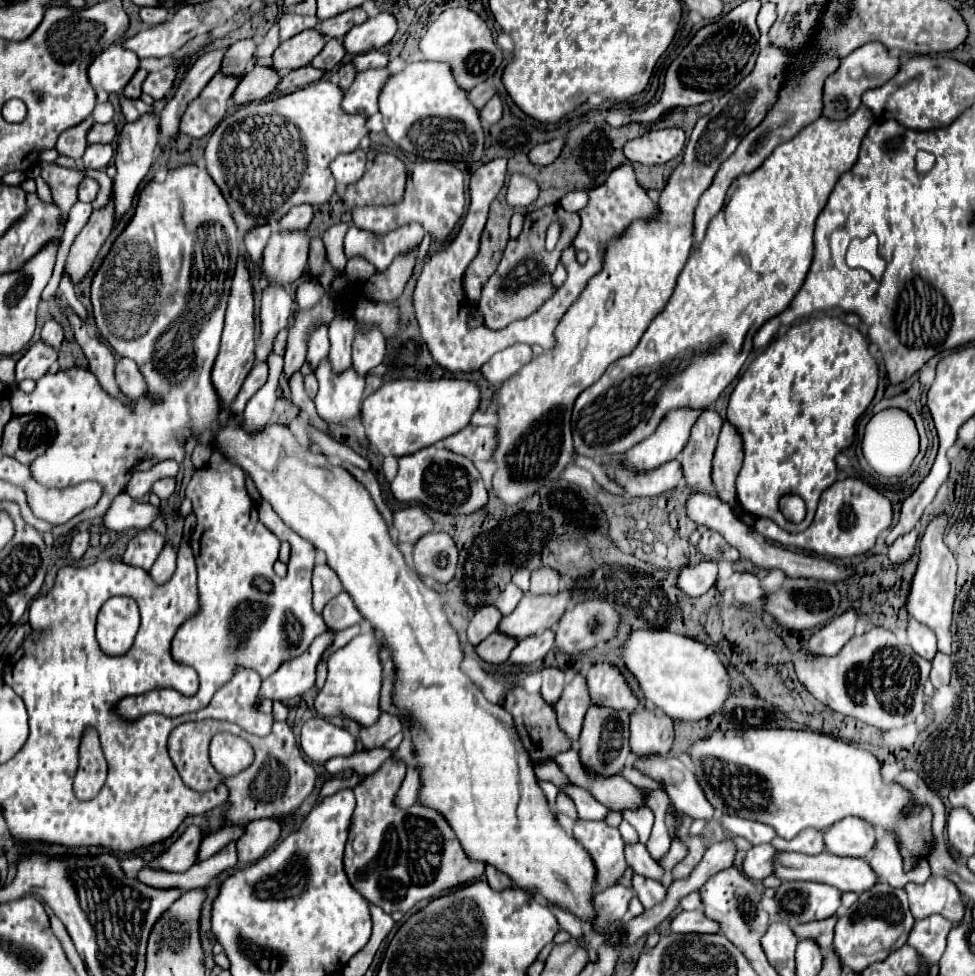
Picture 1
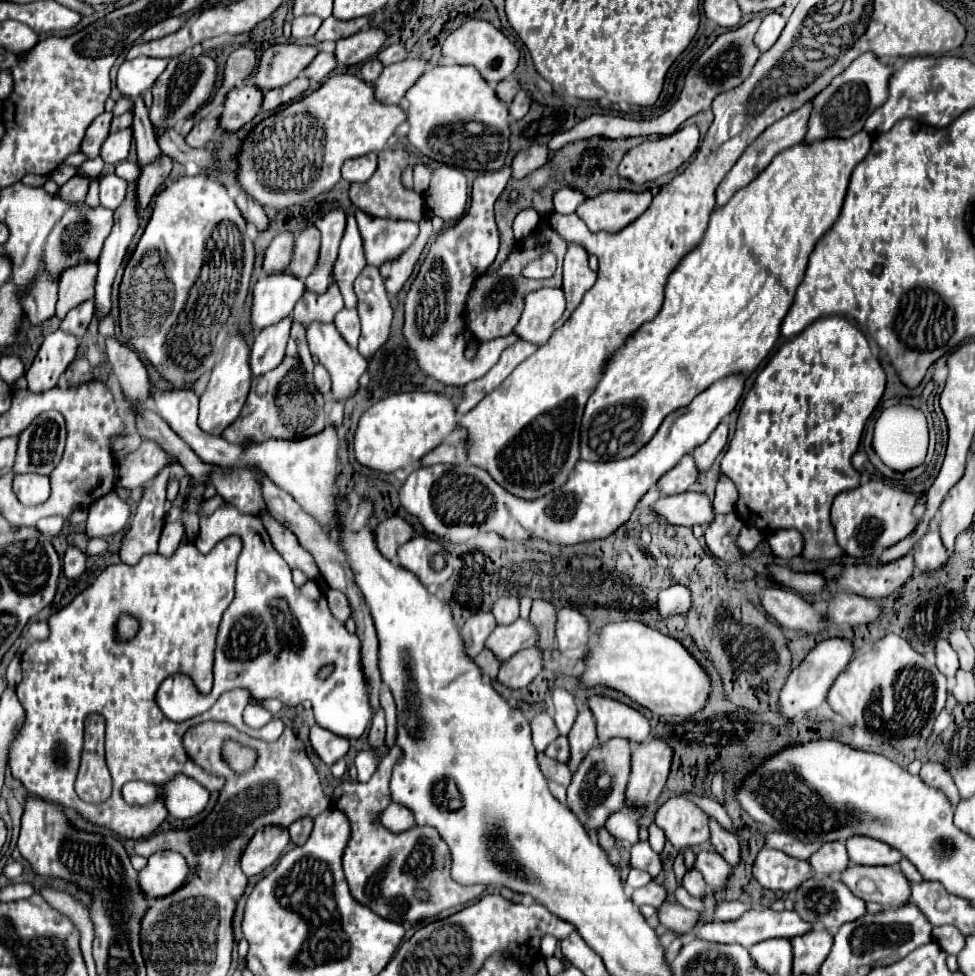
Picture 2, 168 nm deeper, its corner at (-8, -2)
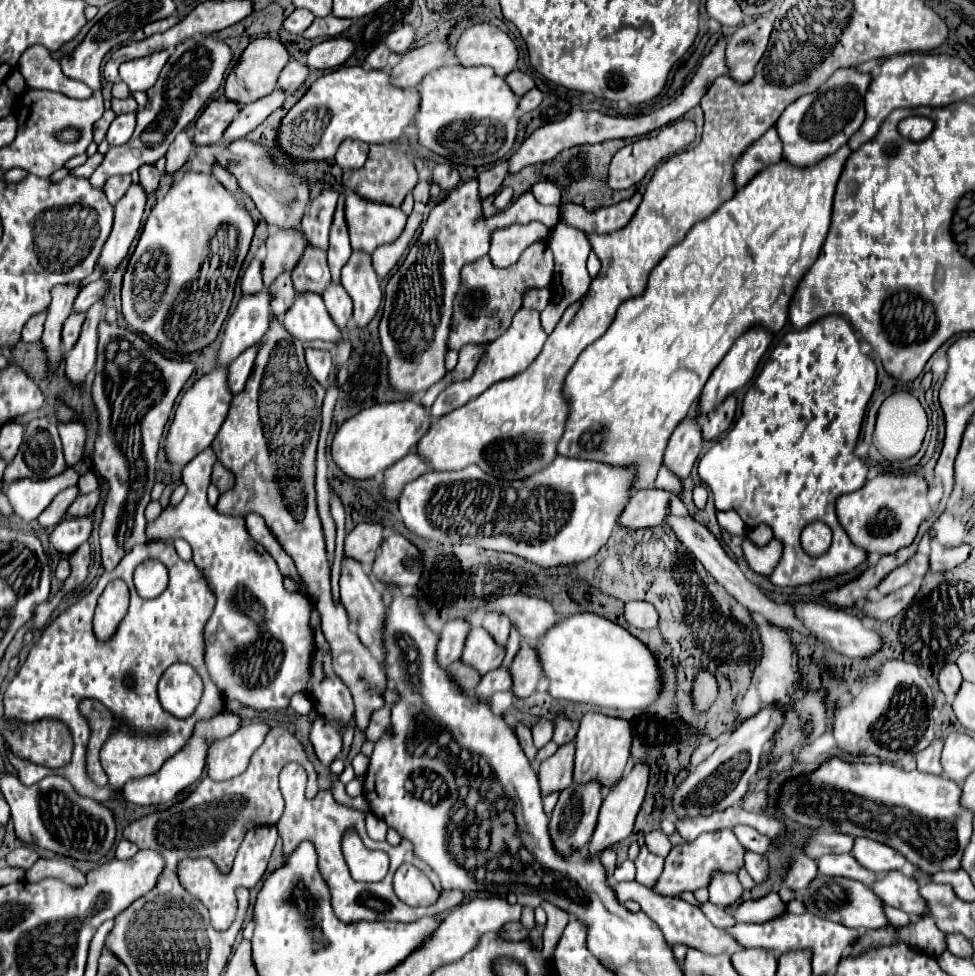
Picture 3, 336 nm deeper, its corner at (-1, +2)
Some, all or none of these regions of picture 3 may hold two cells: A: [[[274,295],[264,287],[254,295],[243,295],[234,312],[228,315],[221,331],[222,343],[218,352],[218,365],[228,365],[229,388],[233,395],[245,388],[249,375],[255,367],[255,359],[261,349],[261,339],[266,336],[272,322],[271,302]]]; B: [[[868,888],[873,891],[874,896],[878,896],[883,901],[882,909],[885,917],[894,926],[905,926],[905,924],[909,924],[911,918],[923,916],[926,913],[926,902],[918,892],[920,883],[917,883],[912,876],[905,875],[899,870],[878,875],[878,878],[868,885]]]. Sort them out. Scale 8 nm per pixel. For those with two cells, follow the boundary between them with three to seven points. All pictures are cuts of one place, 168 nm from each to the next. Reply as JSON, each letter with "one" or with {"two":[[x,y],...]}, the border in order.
{"A":{"two":[[259,342],[256,341],[247,347],[227,364]]},"B":{"two":[[884,904],[899,907],[911,917]]}}

